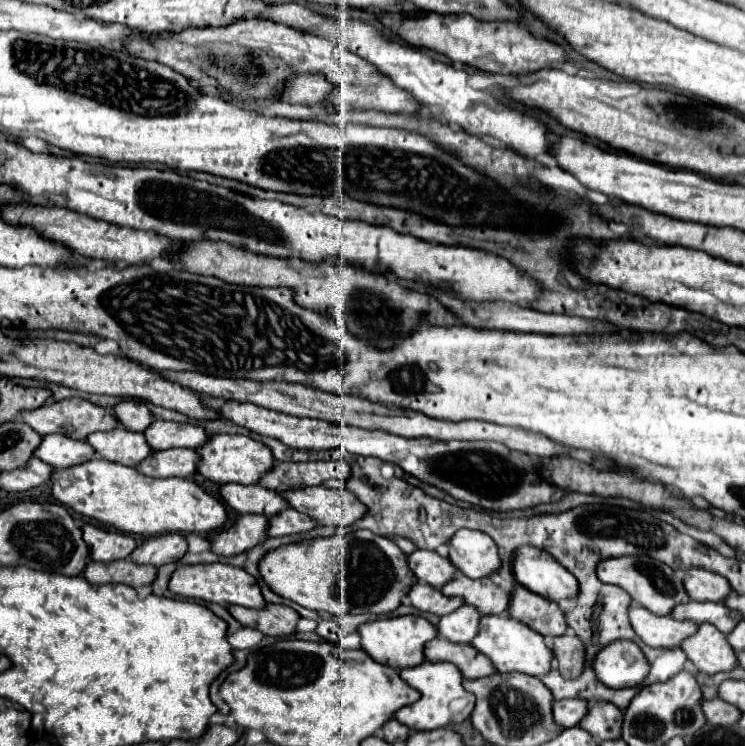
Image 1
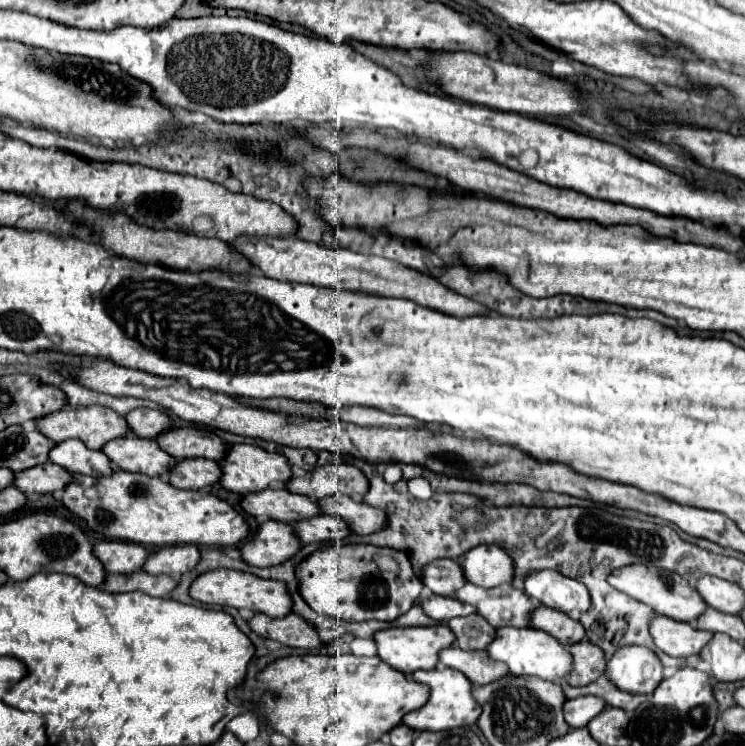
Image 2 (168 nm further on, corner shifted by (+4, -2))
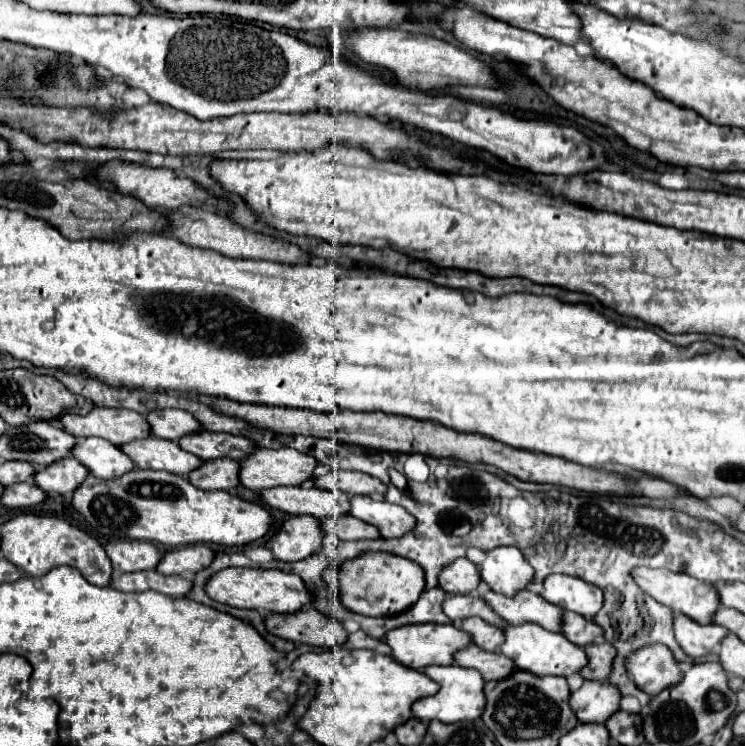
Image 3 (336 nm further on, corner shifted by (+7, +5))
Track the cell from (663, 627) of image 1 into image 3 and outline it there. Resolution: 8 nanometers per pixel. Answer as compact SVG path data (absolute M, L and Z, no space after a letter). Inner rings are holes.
M675 614L673 632L675 632L675 640L683 648L683 652L691 658L699 658L699 656L707 654L709 650L719 647L719 640L727 634L727 628L721 628L717 624L701 626L685 614Z

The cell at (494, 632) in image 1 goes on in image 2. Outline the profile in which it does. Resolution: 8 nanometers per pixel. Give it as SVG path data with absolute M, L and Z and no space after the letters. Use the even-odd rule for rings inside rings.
M500 627L496 631L494 643L488 647L488 653L496 661L504 661L512 675L528 675L528 677L540 677L548 681L558 681L566 677L572 669L572 655L570 651L552 635L546 631L534 629L534 627Z

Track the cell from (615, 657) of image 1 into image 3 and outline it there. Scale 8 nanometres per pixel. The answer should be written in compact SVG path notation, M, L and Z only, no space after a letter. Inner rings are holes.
M663 644L633 650L625 658L625 670L629 672L637 688L651 696L659 694L681 678L681 670L677 668L671 650Z

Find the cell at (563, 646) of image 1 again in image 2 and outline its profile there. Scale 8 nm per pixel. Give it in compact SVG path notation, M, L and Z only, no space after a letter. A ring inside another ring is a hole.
M580 641L580 643L570 645L570 651L574 655L574 667L566 679L572 687L588 685L606 671L606 655L598 645Z

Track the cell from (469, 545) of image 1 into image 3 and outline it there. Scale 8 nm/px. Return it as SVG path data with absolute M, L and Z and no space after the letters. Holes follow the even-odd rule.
M515 546L485 552L485 560L477 568L481 580L487 582L493 592L505 592L505 596L513 596L533 580L533 568Z

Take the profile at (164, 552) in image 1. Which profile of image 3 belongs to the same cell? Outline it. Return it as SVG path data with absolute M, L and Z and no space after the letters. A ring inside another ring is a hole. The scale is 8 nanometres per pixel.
M189 544L189 548L173 548L163 554L161 564L155 568L161 574L181 574L185 570L189 572L199 572L207 568L213 560L211 548L205 544Z

